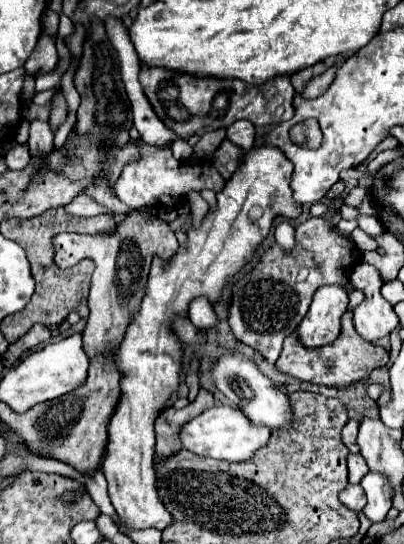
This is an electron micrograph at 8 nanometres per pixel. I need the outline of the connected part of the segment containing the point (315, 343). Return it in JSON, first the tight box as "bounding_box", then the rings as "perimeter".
{"bounding_box":[297,285,349,349],"perimeter":[[[325,285],[313,295],[309,313],[297,329],[297,341],[307,349],[333,343],[341,333],[341,315],[347,311],[349,297],[337,285]]]}

